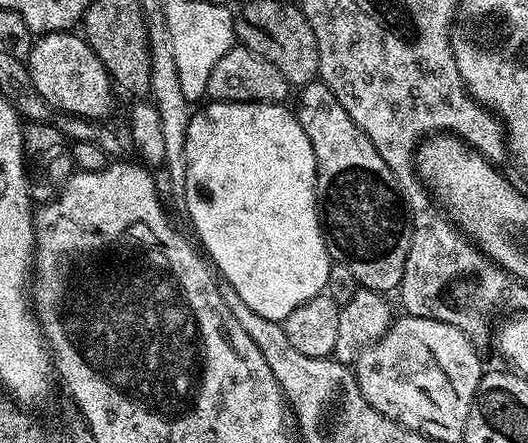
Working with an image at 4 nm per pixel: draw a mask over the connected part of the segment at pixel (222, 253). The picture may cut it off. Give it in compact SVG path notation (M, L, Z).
M209 101L207 105L205 110L196 110L191 115L189 131L186 132L185 156L188 167L186 168L183 209L188 209L188 218L192 221L197 236L200 237L199 245L203 253L207 255L211 265L218 273L234 288L234 292L238 292L238 296L242 296L242 300L246 300L246 304L254 312L258 312L258 316L266 316L266 320L283 323L284 318L290 316L294 308L298 308L298 304L306 304L306 300L325 293L327 277L333 264L332 256L328 253L326 230L322 225L322 215L316 200L316 161L314 160L314 148L310 144L310 136L302 132L302 124L298 124L295 113L284 104Z

